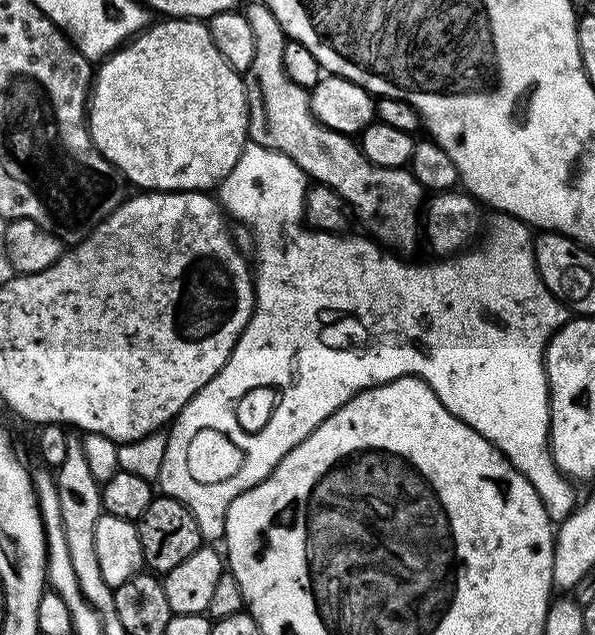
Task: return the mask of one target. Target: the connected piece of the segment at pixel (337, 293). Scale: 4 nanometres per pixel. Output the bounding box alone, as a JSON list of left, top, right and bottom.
[157,143,576,541]

